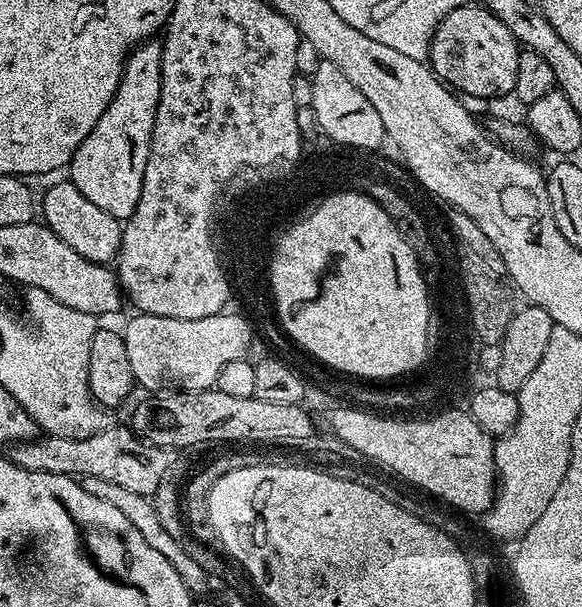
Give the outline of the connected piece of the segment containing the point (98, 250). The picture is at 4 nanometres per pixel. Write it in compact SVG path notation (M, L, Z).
M70 179L63 180L54 182L45 191L44 197L42 193L38 209L42 214L43 224L54 231L54 235L58 235L62 243L68 244L73 251L78 251L82 259L90 259L99 265L115 262L120 256L121 221L90 203L90 199L86 199L86 195L82 195L82 191L78 191L78 187L74 187Z

